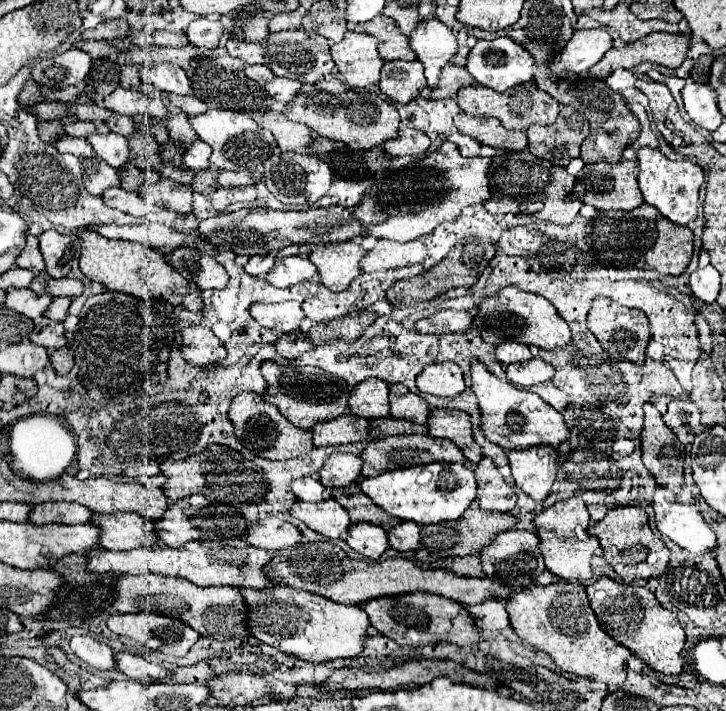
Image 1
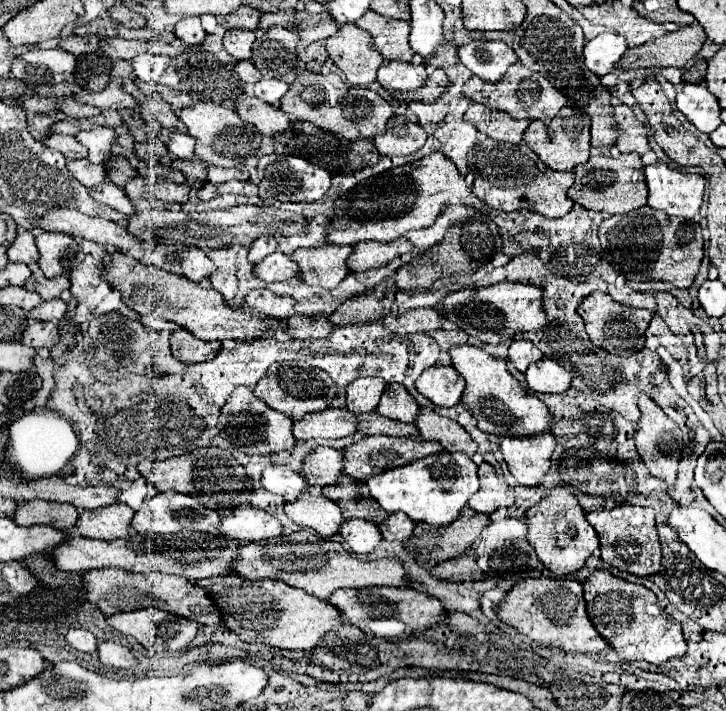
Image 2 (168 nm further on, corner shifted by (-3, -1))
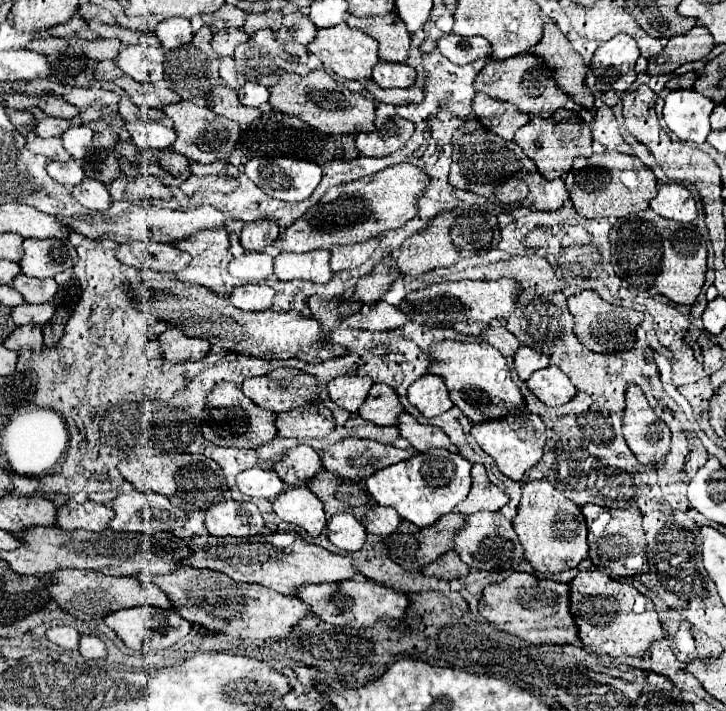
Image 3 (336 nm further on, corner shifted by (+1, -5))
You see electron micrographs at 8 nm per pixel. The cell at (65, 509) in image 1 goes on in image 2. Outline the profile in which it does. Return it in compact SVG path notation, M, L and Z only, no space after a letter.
M31 500L17 504L13 522L19 526L35 526L45 524L55 530L71 530L77 522L79 514L71 504L59 502L45 502L45 500Z

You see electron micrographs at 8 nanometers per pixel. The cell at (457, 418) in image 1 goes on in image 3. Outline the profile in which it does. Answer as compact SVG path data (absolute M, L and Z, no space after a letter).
M403 414L397 422L397 428L401 430L401 436L411 442L411 446L417 452L427 452L431 448L445 448L451 452L457 452L457 448L451 444L449 436L431 424L419 424L411 414Z

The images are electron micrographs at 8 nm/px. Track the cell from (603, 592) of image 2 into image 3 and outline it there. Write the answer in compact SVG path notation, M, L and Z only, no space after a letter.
M587 570L579 572L571 582L571 614L575 618L575 624L579 628L579 638L585 644L589 652L595 652L599 656L645 656L653 642L659 642L665 638L665 630L659 622L657 610L651 602L651 598L643 596L635 586L627 582L617 582L607 576L603 570Z

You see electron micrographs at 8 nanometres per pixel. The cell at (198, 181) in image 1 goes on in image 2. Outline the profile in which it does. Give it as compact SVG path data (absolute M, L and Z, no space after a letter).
M173 158L171 168L177 168L179 172L183 172L191 188L201 188L207 182L207 164L203 164L203 160L199 158L191 158L191 160Z

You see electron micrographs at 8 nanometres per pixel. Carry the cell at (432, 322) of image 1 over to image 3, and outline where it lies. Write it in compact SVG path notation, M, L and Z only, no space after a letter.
M377 302L373 306L369 306L367 312L365 312L365 308L361 308L357 314L347 318L347 324L351 328L361 328L361 330L369 330L369 332L395 330L407 322L409 322L407 314L387 302Z

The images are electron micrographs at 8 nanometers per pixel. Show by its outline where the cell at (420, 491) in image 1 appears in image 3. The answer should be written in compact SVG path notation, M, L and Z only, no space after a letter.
M429 450L415 454L395 466L387 466L367 478L367 490L379 506L395 508L403 520L415 526L431 526L443 514L461 504L471 490L471 462L449 450Z

